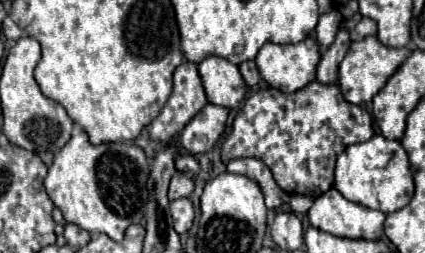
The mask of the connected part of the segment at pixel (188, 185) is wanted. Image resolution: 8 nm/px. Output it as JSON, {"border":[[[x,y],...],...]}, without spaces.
{"border":[[[174,173],[172,181],[170,181],[170,189],[168,189],[168,199],[180,199],[180,197],[188,197],[194,189],[194,181],[188,175],[182,173]]]}

